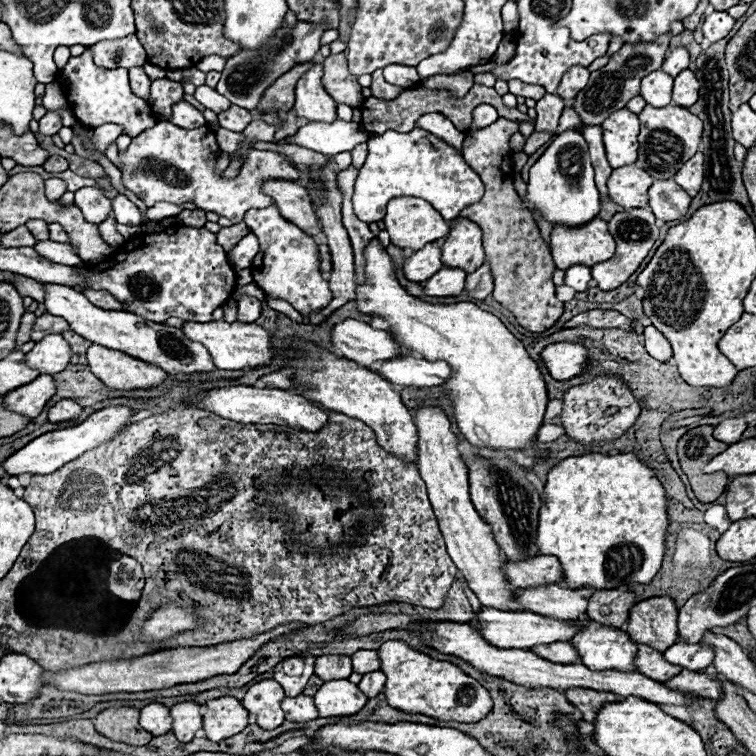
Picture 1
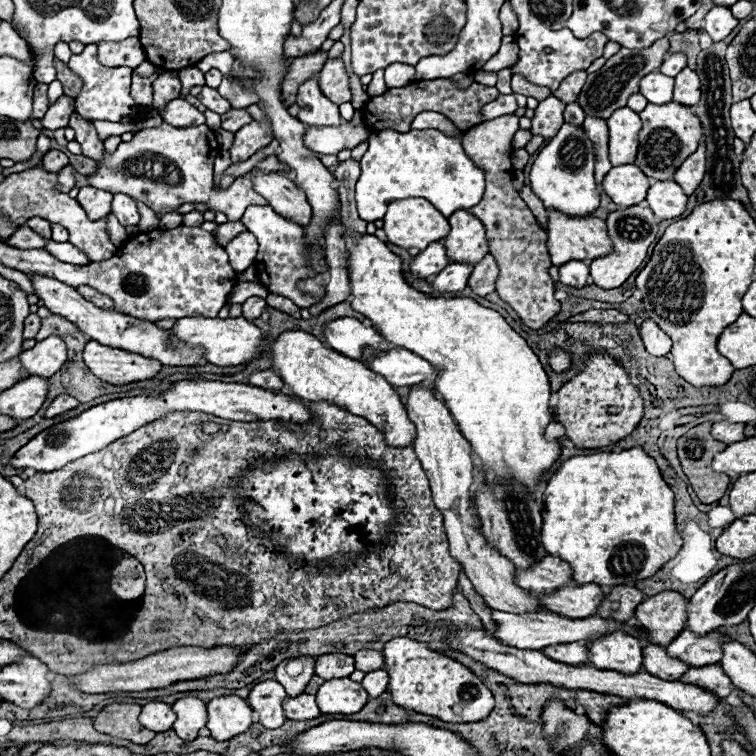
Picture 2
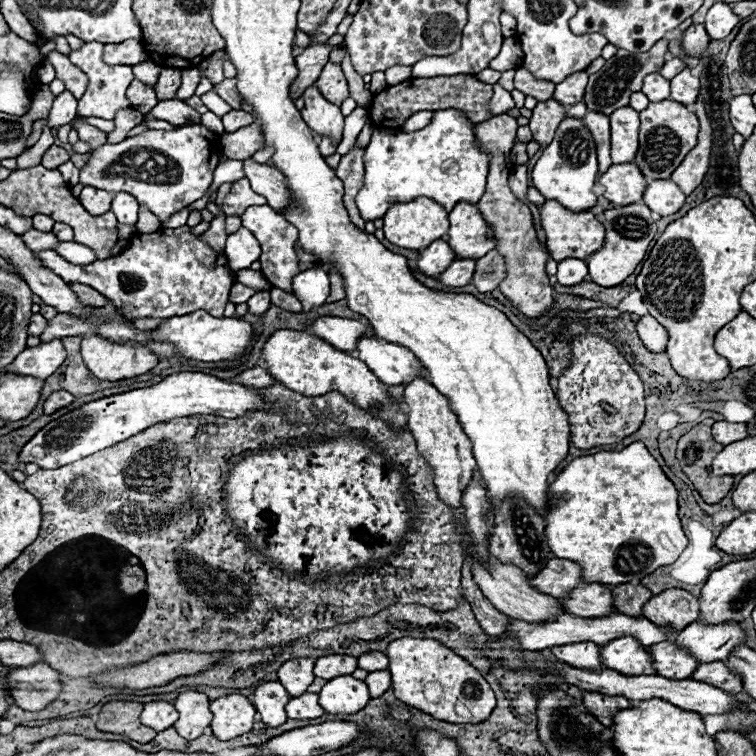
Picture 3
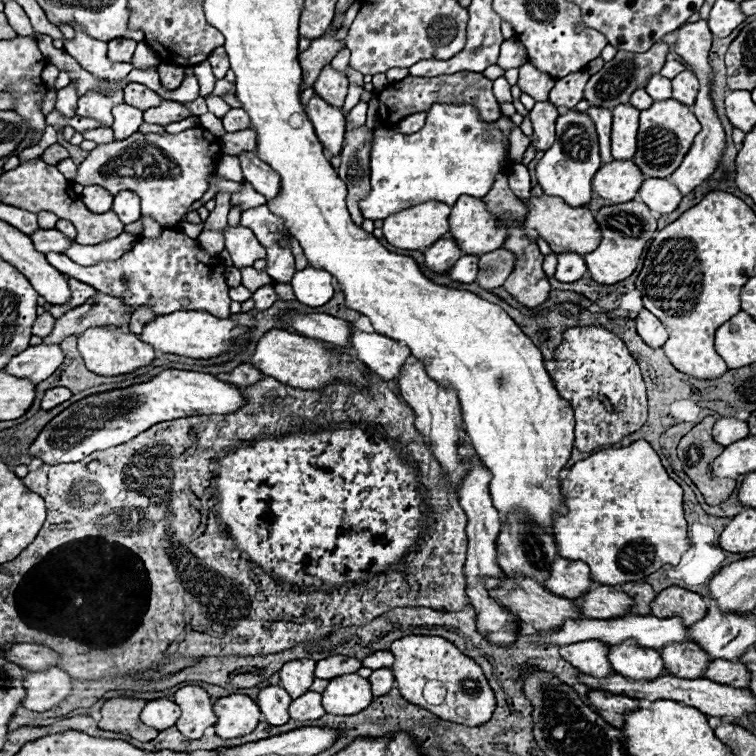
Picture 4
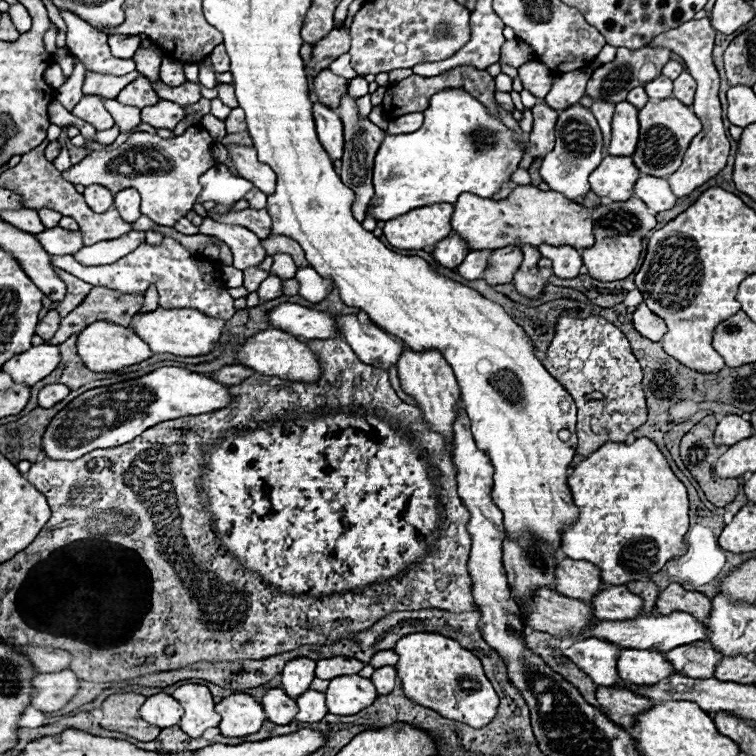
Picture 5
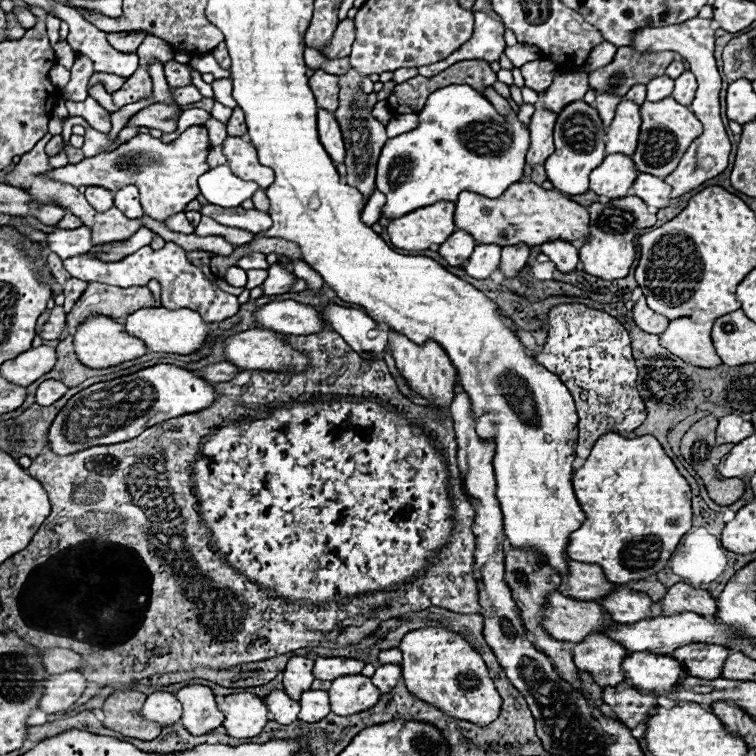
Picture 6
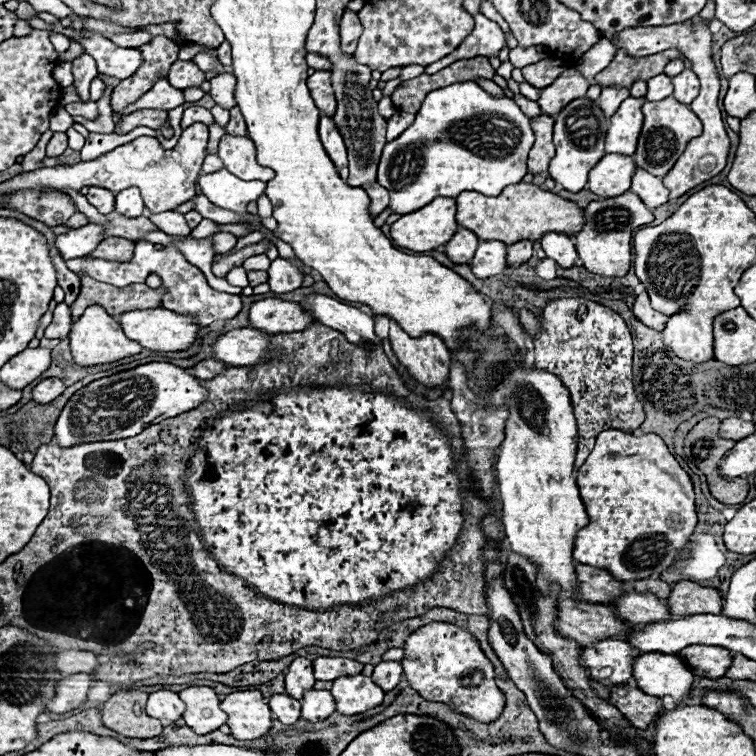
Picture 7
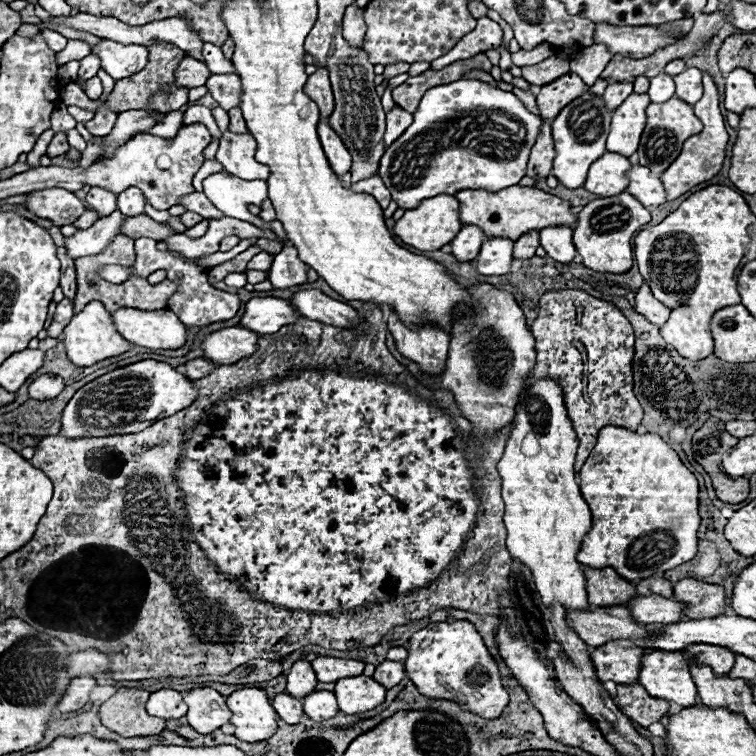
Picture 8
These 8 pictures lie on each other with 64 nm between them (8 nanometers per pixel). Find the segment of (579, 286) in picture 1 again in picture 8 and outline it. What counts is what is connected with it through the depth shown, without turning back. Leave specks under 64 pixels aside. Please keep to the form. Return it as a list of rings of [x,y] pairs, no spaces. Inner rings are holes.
[[[566,226],[544,228],[540,232],[540,244],[546,254],[560,264],[570,264],[574,260],[576,248],[572,244],[572,230]]]

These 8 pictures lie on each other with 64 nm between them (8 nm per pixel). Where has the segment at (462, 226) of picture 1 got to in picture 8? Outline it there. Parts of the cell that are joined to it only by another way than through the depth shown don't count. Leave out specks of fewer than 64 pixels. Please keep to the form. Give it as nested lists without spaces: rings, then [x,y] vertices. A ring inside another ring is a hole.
[[[510,186],[500,192],[486,192],[486,190],[460,190],[456,192],[456,198],[460,202],[460,222],[466,226],[478,226],[488,238],[508,238],[518,240],[522,234],[528,234],[532,230],[540,232],[542,228],[550,226],[568,226],[576,228],[576,214],[572,214],[572,206],[552,196],[536,186]]]

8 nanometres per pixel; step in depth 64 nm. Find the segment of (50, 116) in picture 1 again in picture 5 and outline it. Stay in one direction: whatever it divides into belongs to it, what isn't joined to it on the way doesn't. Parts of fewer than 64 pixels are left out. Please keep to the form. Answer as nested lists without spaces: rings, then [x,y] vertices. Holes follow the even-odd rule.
[[[78,62],[74,66],[74,72],[72,76],[66,80],[66,84],[62,84],[58,90],[56,90],[56,100],[68,110],[72,112],[72,108],[76,106],[76,102],[80,102],[80,98],[84,96],[82,94],[82,82],[84,82],[84,64]]]

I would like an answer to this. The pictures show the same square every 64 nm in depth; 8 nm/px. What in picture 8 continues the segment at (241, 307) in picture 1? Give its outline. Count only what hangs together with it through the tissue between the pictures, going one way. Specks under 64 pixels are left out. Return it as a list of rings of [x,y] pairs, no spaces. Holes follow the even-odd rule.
[[[288,244],[278,256],[274,256],[268,278],[276,290],[288,290],[292,286],[306,282],[306,270],[308,266],[300,262],[296,248]]]

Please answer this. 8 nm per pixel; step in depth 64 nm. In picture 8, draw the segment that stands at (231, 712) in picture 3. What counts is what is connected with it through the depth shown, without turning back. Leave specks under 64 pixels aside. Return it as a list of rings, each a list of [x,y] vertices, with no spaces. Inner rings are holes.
[[[260,688],[236,690],[226,698],[232,712],[230,724],[236,728],[234,736],[244,742],[262,742],[276,732],[276,712]]]

